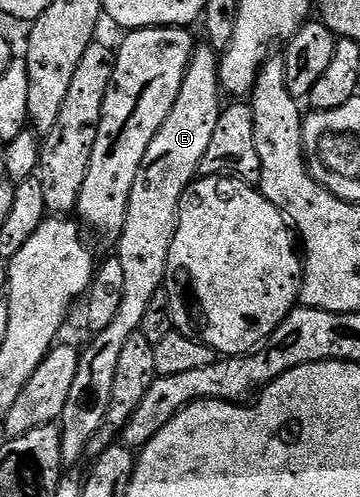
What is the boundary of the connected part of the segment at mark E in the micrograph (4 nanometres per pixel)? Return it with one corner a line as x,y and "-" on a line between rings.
208,44
196,45
189,60
189,68
185,72
185,80
181,80
181,92
177,92
177,104
173,104
173,112
165,116
165,124
153,136
153,144
145,152
145,160
141,160
141,168
137,172
137,180
133,180
133,192
129,192
129,208
123,235
117,243
117,257
121,260
121,268
125,271
125,293
121,296
121,306
117,308
117,316
100,334
94,335
87,347
82,347
77,364
77,376
69,391
69,400
65,400
65,412
59,419
59,439
61,440
61,456
64,467
71,468
75,461
87,453
87,445
93,436
103,427
103,421
109,412
109,400
113,396
113,380
117,377
117,363
129,336
139,333
141,320
145,320
145,308
149,308
149,300
158,290
164,289
163,277
169,273
167,261
169,248
173,244
175,224
179,217
179,201
187,187
195,181
199,174
199,165
209,148
209,140
217,129
217,120
221,109
219,94
219,60
220,55

